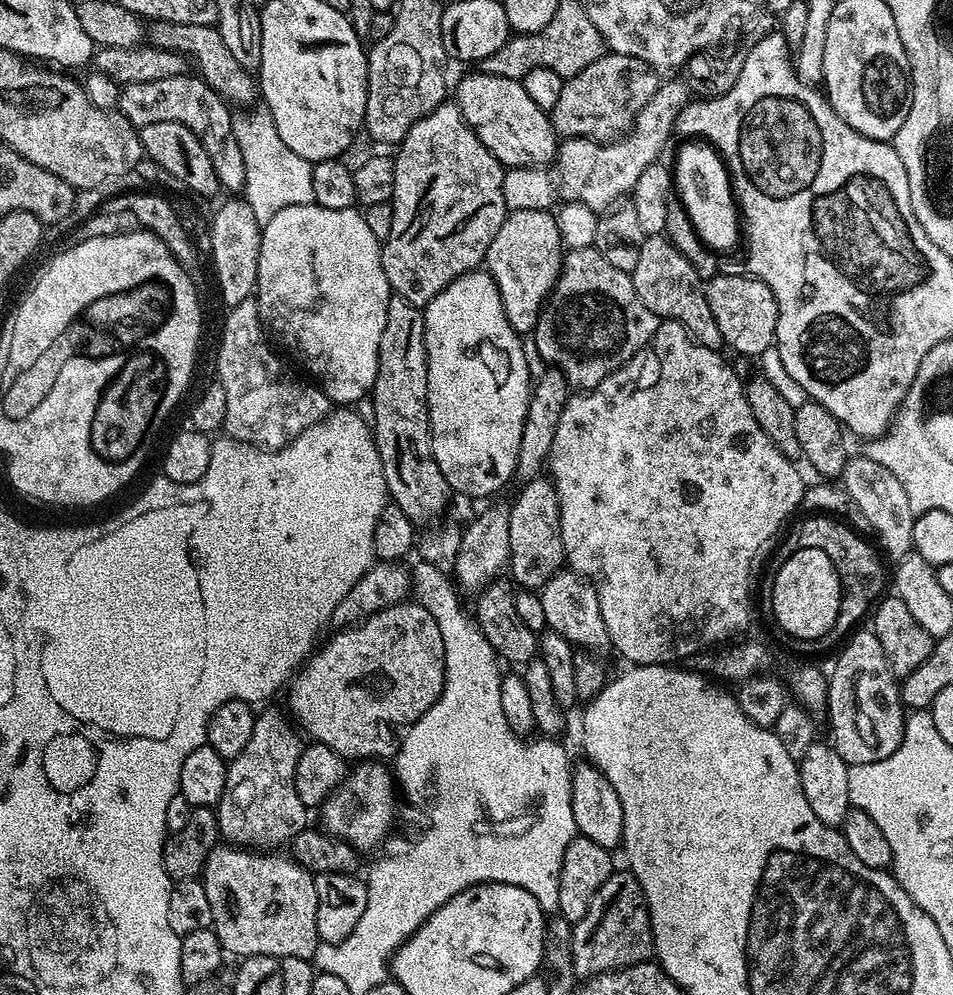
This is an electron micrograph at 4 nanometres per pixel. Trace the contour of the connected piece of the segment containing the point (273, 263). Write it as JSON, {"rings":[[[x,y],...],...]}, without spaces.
{"rings":[[[310,203],[304,205],[288,206],[280,210],[270,222],[262,226],[260,234],[260,253],[258,254],[258,278],[254,299],[260,310],[260,318],[264,321],[269,333],[276,332],[276,336],[317,376],[319,387],[324,389],[329,401],[336,406],[355,406],[357,402],[365,399],[371,393],[376,375],[378,374],[378,346],[382,342],[382,330],[386,330],[386,310],[388,301],[394,293],[388,285],[386,274],[382,270],[380,257],[381,241],[374,238],[370,226],[366,226],[363,215],[355,207],[346,210],[326,210],[322,206]]]}

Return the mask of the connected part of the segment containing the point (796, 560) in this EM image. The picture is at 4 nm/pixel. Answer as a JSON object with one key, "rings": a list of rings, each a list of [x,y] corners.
{"rings":[[[799,547],[776,572],[773,584],[774,624],[792,635],[795,641],[822,638],[822,634],[834,626],[840,609],[840,579],[838,570],[834,570],[834,562],[830,562],[822,550]]]}

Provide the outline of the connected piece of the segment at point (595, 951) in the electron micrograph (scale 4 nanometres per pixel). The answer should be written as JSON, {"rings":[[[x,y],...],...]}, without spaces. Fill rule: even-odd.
{"rings":[[[631,870],[613,871],[612,877],[594,894],[586,918],[572,925],[572,969],[577,977],[591,978],[645,963],[653,955],[652,919],[642,886]]]}

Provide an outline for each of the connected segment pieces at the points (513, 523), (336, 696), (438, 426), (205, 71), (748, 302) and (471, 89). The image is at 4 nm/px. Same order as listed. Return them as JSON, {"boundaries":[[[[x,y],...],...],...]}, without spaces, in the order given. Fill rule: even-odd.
{"boundaries":[[[[547,475],[535,476],[519,489],[516,501],[510,504],[510,554],[508,555],[508,568],[512,572],[511,579],[524,590],[539,590],[544,584],[554,578],[556,572],[565,567],[564,547],[562,546],[562,530],[560,529],[560,507],[558,494]]],[[[401,602],[375,612],[360,624],[331,634],[333,636],[324,645],[321,643],[309,655],[287,685],[287,711],[309,741],[330,746],[330,750],[344,757],[345,761],[368,762],[373,758],[391,757],[398,744],[395,739],[392,741],[390,732],[380,732],[380,720],[390,726],[411,726],[418,717],[426,714],[426,710],[430,710],[430,706],[434,706],[444,689],[444,647],[438,622],[434,622],[430,610],[421,604]]],[[[477,270],[462,274],[446,290],[442,290],[430,303],[423,305],[424,337],[426,338],[426,390],[428,391],[428,421],[432,431],[432,449],[438,462],[438,470],[442,470],[442,478],[446,478],[449,489],[453,493],[461,492],[464,496],[492,496],[499,488],[504,488],[516,475],[518,462],[518,446],[522,443],[522,426],[526,422],[528,399],[532,397],[534,372],[528,369],[528,356],[524,353],[521,333],[516,332],[506,322],[506,310],[502,310],[502,298],[498,294],[498,286],[494,278],[486,270]]],[[[165,20],[151,21],[146,28],[147,43],[154,48],[170,49],[188,57],[196,67],[200,78],[211,86],[231,105],[244,106],[258,96],[258,84],[253,73],[234,59],[222,40],[217,27],[202,23],[174,23]]],[[[716,274],[707,281],[704,293],[710,302],[714,322],[722,330],[725,345],[744,356],[758,358],[766,349],[773,347],[778,326],[778,302],[766,286],[766,282],[747,274],[741,276],[720,276]]],[[[473,70],[461,78],[457,88],[455,85],[454,103],[460,107],[462,118],[466,118],[474,134],[478,134],[482,146],[505,169],[538,168],[556,159],[558,137],[552,129],[552,117],[531,100],[521,81]]]]}

